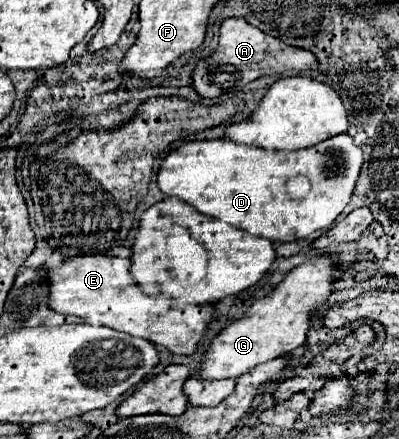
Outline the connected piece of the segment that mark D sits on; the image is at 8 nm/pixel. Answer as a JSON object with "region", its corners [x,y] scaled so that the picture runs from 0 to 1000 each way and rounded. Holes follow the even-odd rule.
{"region":[[[852,305],[832,319],[812,319],[812,328],[792,328],[792,337],[762,337],[752,346],[687,346],[622,337],[581,328],[566,314],[551,314],[511,323],[466,323],[446,342],[426,346],[406,364],[406,378],[391,396],[391,415],[416,446],[446,446],[451,456],[496,474],[506,487],[571,506],[586,519],[602,519],[632,538],[672,542],[682,551],[732,551],[742,542],[767,542],[792,524],[817,524],[837,510],[847,487],[877,460],[902,383],[907,346],[872,305]],[[742,401],[762,401],[777,419],[772,437],[757,451],[737,451],[717,433],[722,410]]]}

